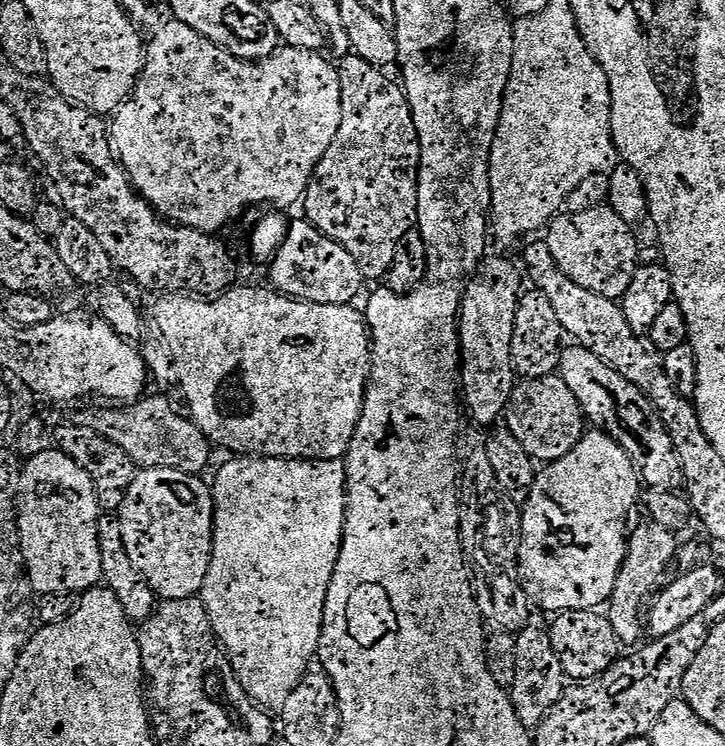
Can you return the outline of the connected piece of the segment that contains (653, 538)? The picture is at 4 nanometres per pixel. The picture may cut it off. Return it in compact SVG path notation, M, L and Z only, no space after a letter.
M655 522L644 524L641 528L633 527L631 529L628 556L620 568L620 577L606 608L608 621L612 623L613 630L625 645L634 644L632 646L636 646L645 639L646 628L642 621L642 613L645 611L650 597L665 583L664 571L667 570L668 563L671 560L673 563L677 559L678 539L676 540L676 534L675 531L665 528L663 524Z

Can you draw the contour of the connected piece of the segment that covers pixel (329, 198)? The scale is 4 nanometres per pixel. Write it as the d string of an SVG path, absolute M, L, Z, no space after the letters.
M355 54L347 55L339 61L338 71L340 73L340 89L342 90L342 126L338 130L338 134L334 138L330 150L326 150L322 162L318 162L316 172L312 175L312 182L308 187L308 195L305 196L302 201L302 209L304 208L303 215L317 230L322 234L326 234L326 238L338 242L351 254L354 258L354 262L358 262L358 270L363 274L365 281L383 281L388 275L390 266L394 266L394 254L398 250L402 238L406 238L406 234L413 231L414 225L417 223L416 203L418 202L420 149L416 146L412 146L412 149L408 149L408 144L415 145L417 143L412 108L408 105L408 97L405 96L403 87L401 87L397 81L395 84L395 82L388 77L389 73L387 71L375 68L374 65L370 62L366 62L362 57Z

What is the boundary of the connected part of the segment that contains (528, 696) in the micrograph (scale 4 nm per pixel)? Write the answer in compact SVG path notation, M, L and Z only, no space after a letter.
M525 630L516 636L516 673L510 689L514 710L529 730L535 729L555 710L570 684L570 677L552 645L551 635L547 631L532 631Z

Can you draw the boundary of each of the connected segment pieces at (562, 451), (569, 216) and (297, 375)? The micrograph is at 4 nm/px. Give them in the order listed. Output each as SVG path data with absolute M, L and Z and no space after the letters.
M559 374L543 376L537 380L521 379L507 406L507 420L507 431L512 432L518 442L522 442L522 446L536 462L566 458L566 454L570 454L578 446L586 431L586 417L580 409L578 398L574 398L574 390L566 386Z
M607 206L581 212L565 211L550 225L550 247L556 265L578 286L594 290L606 298L619 301L634 282L640 252L636 249L633 225L622 222L618 214Z
M233 286L215 298L201 298L196 294L170 292L159 297L156 304L155 331L170 342L180 357L183 387L188 387L188 400L192 403L191 415L199 428L208 435L213 445L229 448L229 453L244 458L268 457L283 460L344 460L348 448L356 436L356 427L362 418L364 395L368 389L368 376L372 372L372 341L368 335L368 321L365 313L352 304L308 304L284 296L271 287L240 288Z

